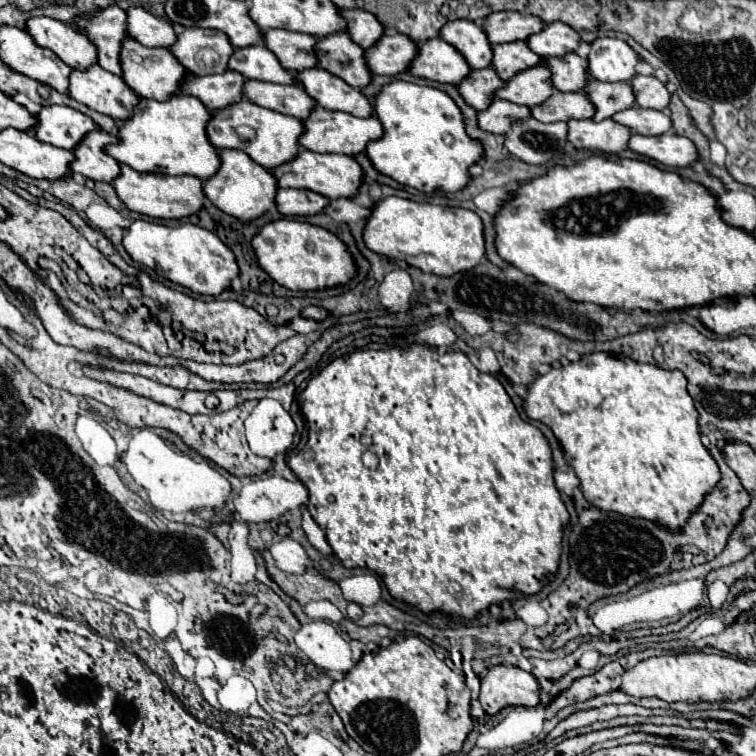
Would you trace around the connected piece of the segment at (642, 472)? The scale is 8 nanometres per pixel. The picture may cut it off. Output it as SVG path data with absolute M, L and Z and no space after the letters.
M603 351L581 355L579 361L539 375L527 387L523 409L529 419L537 419L553 429L565 449L567 463L571 463L581 481L585 499L603 511L657 519L665 527L681 527L689 519L689 511L701 503L701 495L721 479L715 459L701 443L697 409L687 393L687 379L677 369L665 371L651 363L637 363Z

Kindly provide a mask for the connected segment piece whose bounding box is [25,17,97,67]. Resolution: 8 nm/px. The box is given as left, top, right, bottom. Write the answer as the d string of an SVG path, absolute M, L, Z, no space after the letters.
M31 17L25 23L25 31L39 47L51 49L69 67L89 67L89 63L97 61L93 59L97 51L93 51L89 39L69 23L55 21L51 17Z

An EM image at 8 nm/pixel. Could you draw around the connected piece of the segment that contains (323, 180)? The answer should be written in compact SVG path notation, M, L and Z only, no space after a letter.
M299 149L297 157L293 161L287 161L275 169L271 169L271 175L277 181L277 187L297 187L297 189L309 189L315 191L327 199L339 199L339 197L353 197L361 185L361 167L357 161L349 155L337 155L337 153L313 153Z

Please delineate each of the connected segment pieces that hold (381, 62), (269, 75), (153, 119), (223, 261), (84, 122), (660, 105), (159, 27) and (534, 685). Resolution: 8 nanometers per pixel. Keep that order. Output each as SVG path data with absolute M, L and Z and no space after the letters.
M387 33L375 41L373 47L363 51L365 65L373 75L397 75L405 71L405 63L413 59L413 51L417 51L415 43L409 43L405 35Z
M261 41L243 49L235 49L229 59L229 69L241 73L247 79L285 83L285 85L297 83L293 79L293 73L285 71L281 63L277 63L277 57Z
M177 93L167 101L141 99L133 115L121 123L117 131L119 143L107 145L103 151L141 173L193 175L205 181L217 171L217 149L209 147L209 139L205 139L205 115L209 111L191 95Z
M133 221L123 235L123 247L135 263L155 269L161 277L191 289L197 295L219 295L237 277L237 261L229 247L217 239L209 229L183 223L183 225L161 225L149 221Z
M43 105L35 119L37 125L31 133L39 141L61 149L73 149L73 143L77 143L85 131L99 129L87 115L63 105Z
M635 75L631 79L631 89L633 89L633 95L635 95L635 103L637 107L647 107L647 109L665 109L669 105L669 99L671 99L671 93L665 89L665 85L649 75L649 77L643 77L643 75Z
M129 7L127 35L147 47L169 47L169 43L173 43L175 31L169 21L151 15L143 7Z
M495 665L481 679L479 701L487 715L495 715L507 705L535 707L539 705L539 683L519 667Z

